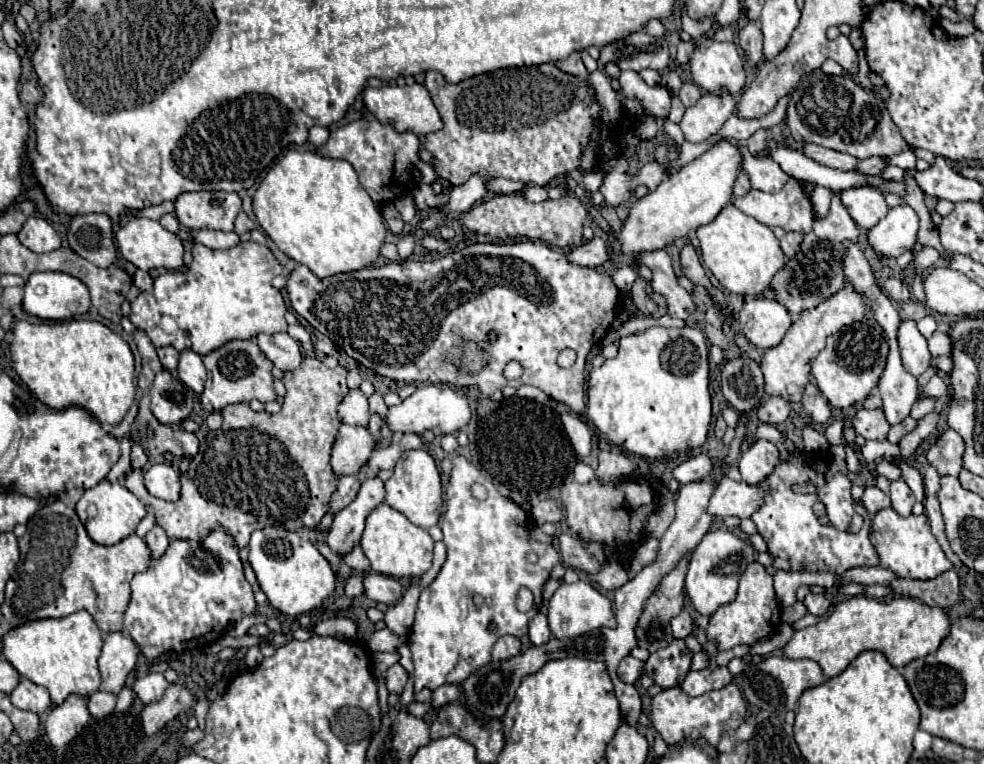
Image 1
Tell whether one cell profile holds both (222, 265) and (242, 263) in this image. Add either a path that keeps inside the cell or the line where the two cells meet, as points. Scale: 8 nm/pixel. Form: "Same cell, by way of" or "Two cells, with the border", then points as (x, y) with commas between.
Same cell, by way of (232, 260)

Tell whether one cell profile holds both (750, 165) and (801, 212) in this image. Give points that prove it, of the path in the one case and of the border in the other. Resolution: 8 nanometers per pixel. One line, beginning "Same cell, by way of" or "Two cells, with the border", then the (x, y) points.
Two cells, with the border (751, 189), (762, 190), (763, 192), (768, 193), (778, 192), (789, 181), (790, 177)

